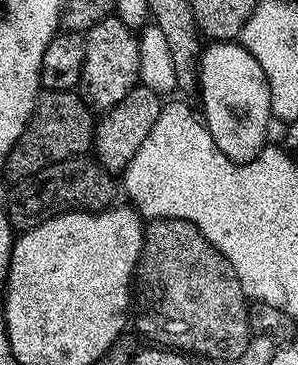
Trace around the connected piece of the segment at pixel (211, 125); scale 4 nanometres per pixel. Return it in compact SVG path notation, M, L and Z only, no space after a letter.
M238 43L208 44L198 59L197 89L203 92L201 117L209 135L213 135L213 143L217 143L219 150L238 165L257 159L268 144L267 128L273 124L269 83L265 79L265 71L261 71L261 63L257 63L257 59L253 59L253 55L249 55L249 51Z

